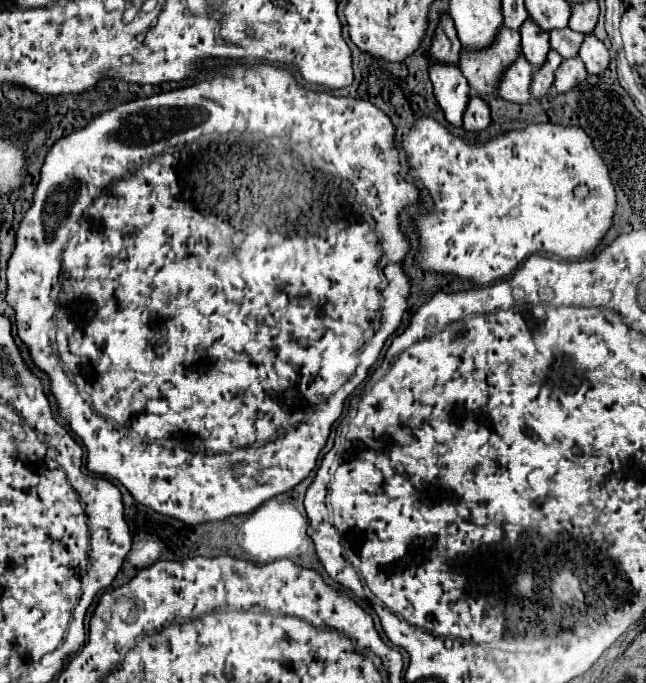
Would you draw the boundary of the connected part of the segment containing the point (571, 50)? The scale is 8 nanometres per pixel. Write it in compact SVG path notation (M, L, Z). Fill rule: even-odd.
M564 27L560 31L550 31L550 47L556 49L564 59L570 59L572 55L578 53L580 43L582 43L582 35L572 31L570 27Z

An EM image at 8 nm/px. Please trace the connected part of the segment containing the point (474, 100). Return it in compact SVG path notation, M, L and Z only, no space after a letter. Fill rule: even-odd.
M480 95L470 97L468 107L464 111L464 127L468 131L482 131L488 123L490 123L490 107L488 107L488 103Z

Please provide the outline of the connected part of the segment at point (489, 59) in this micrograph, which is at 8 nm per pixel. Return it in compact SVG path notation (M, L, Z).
M500 27L492 45L478 51L460 51L458 67L476 93L496 93L500 71L520 53L520 35L508 27Z

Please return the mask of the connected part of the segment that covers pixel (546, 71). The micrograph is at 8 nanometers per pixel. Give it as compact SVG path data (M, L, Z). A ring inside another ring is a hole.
M550 49L544 65L534 69L532 83L530 83L530 95L532 97L546 97L548 95L548 89L550 89L550 85L554 81L554 73L556 73L560 63L562 63L562 57L556 51Z

